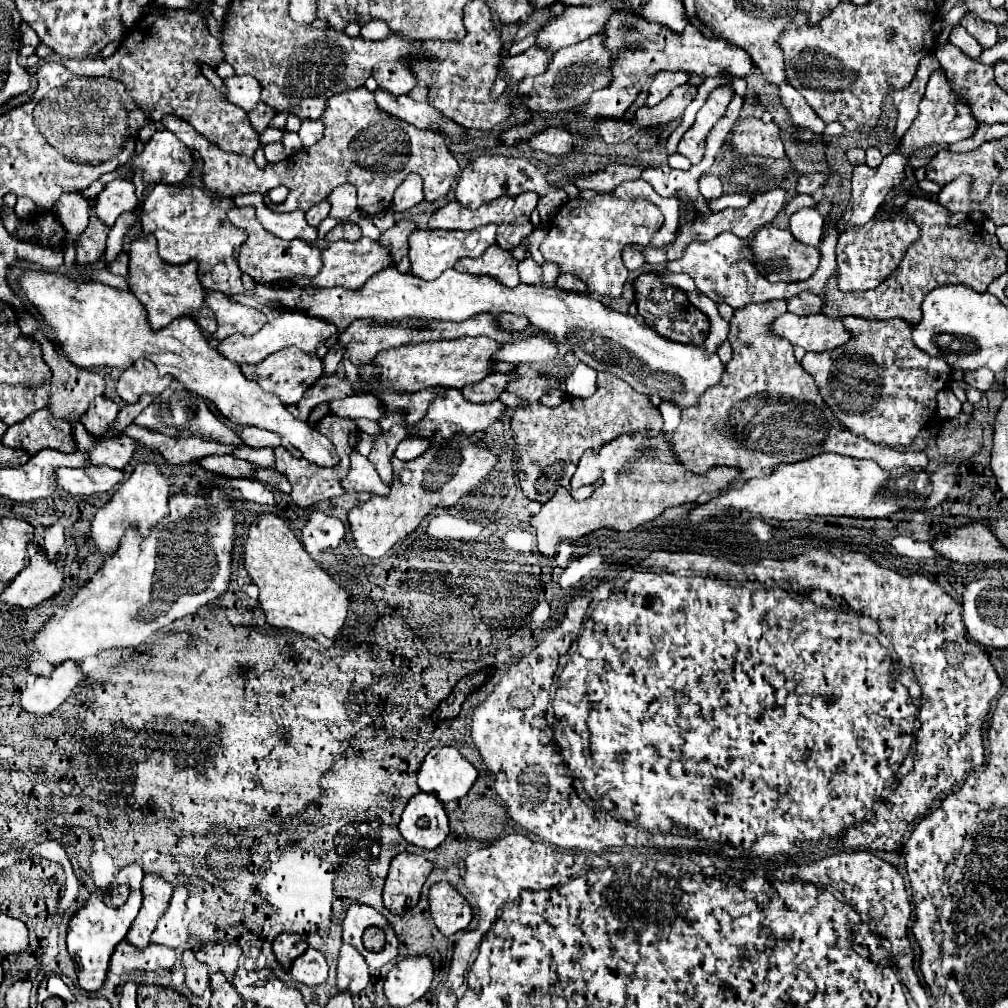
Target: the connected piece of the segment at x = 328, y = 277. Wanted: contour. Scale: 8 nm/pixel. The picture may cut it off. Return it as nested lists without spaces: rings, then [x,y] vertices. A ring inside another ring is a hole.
[[[360,238],[358,242],[332,242],[330,248],[326,248],[322,252],[322,260],[324,260],[324,266],[322,266],[318,276],[314,276],[314,278],[296,278],[292,282],[298,284],[298,286],[306,286],[306,284],[318,286],[318,288],[344,286],[348,290],[356,290],[368,280],[368,276],[374,276],[376,272],[388,268],[394,258],[392,258],[390,250],[380,246],[376,240]]]

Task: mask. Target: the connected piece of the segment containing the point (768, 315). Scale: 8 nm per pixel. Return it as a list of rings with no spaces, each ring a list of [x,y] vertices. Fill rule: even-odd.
[[[784,300],[746,304],[736,310],[730,320],[728,336],[734,356],[726,364],[722,380],[708,388],[694,406],[684,408],[682,422],[674,430],[672,450],[678,462],[698,476],[714,466],[732,466],[740,470],[744,480],[750,478],[750,464],[756,458],[770,458],[780,464],[800,462],[822,452],[868,458],[884,470],[900,466],[928,468],[928,456],[924,452],[900,452],[882,444],[872,444],[864,436],[848,432],[840,420],[832,416],[832,410],[820,398],[812,376],[804,372],[794,358],[792,344],[770,330],[772,322],[784,312]],[[740,432],[746,432],[746,436],[740,436]]]

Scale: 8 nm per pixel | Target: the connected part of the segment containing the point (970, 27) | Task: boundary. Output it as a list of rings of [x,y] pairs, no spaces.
[[[964,14],[960,24],[966,28],[966,32],[970,36],[976,38],[976,42],[980,46],[992,46],[998,42],[998,34],[996,34],[996,26],[992,22],[984,22],[974,14]]]

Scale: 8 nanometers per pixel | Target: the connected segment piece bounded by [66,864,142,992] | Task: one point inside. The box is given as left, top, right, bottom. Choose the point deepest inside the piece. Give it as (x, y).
(94, 931)

